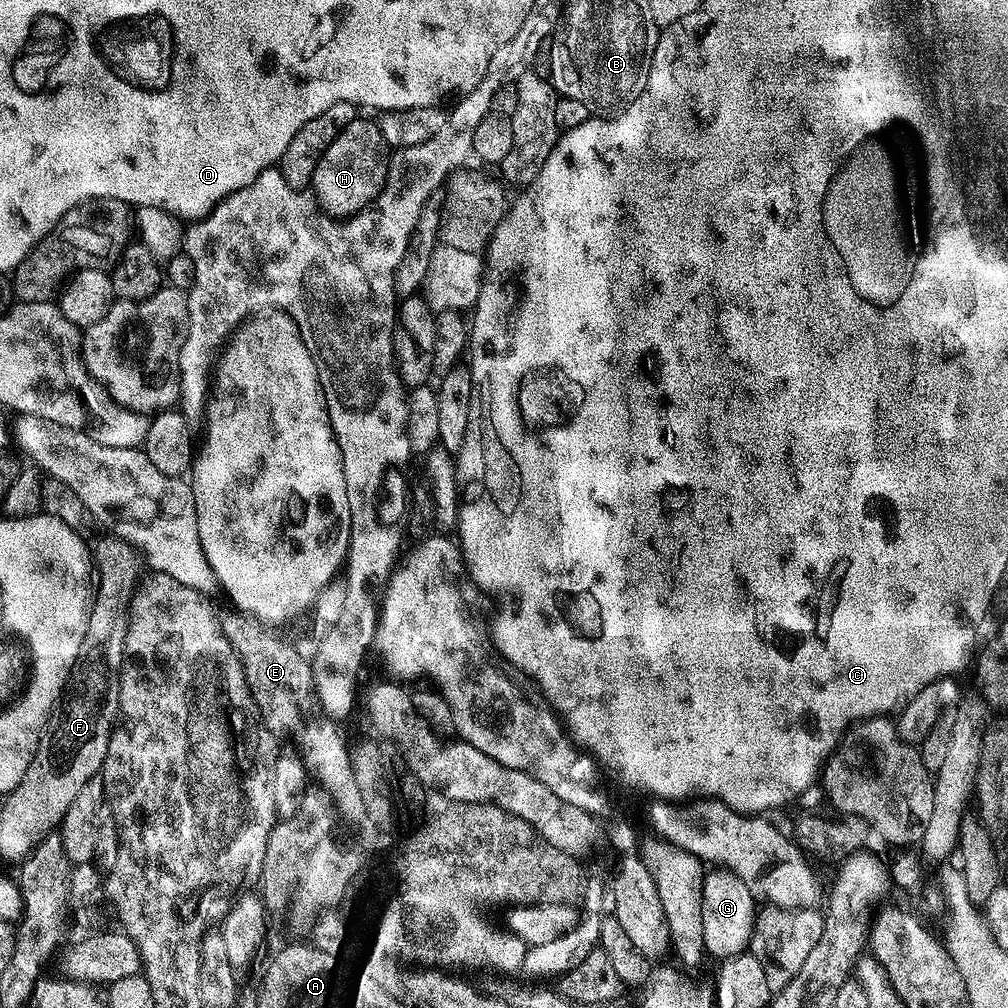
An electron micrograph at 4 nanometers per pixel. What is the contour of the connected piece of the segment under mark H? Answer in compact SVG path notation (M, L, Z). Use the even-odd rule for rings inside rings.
M357 118L350 122L350 126L330 142L314 170L310 192L319 211L327 217L347 218L368 207L384 189L389 155L388 143L382 138L382 130L375 119Z

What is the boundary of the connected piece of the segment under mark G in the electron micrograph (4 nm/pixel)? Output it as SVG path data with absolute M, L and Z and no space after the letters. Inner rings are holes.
M709 871L704 877L698 907L702 910L702 942L709 957L712 955L716 962L723 962L749 951L758 901L750 894L750 890L746 890L746 884L740 878L733 872Z

